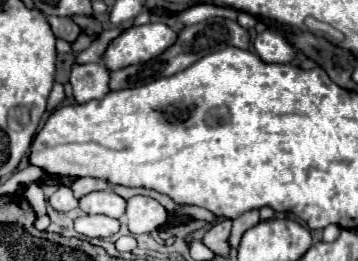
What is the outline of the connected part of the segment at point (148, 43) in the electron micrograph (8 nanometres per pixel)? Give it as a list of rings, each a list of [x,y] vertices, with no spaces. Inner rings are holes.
[[[144,24],[132,26],[124,30],[118,38],[114,38],[104,50],[102,62],[108,72],[120,70],[130,64],[142,64],[158,54],[162,54],[176,40],[176,32],[166,24]]]

